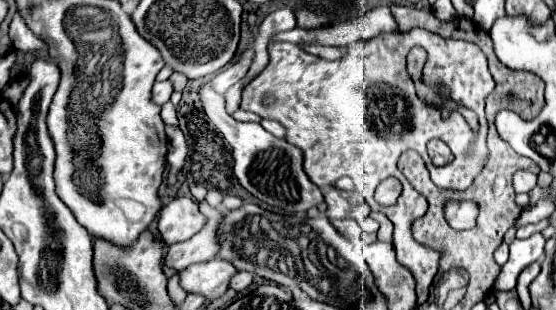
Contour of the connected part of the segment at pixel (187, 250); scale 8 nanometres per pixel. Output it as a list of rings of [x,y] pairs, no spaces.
[[[199,202],[199,208],[207,218],[207,224],[203,226],[203,230],[195,236],[191,236],[189,240],[171,244],[171,248],[167,248],[165,252],[165,266],[181,272],[183,268],[197,264],[197,262],[207,262],[213,260],[219,252],[219,242],[217,242],[217,226],[219,220],[223,216],[221,208],[213,208],[207,202]]]

